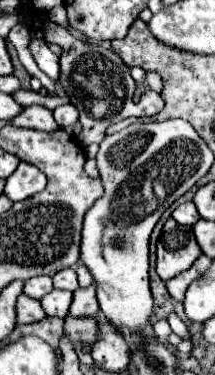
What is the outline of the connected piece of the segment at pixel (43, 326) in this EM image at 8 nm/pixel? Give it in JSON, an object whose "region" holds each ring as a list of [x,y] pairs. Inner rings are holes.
{"region":[[[44,317],[42,321],[36,321],[34,325],[26,325],[26,335],[36,335],[36,337],[44,339],[48,345],[52,345],[56,349],[58,359],[62,359],[62,353],[58,349],[58,341],[62,337],[62,325],[64,325],[64,319]]]}

